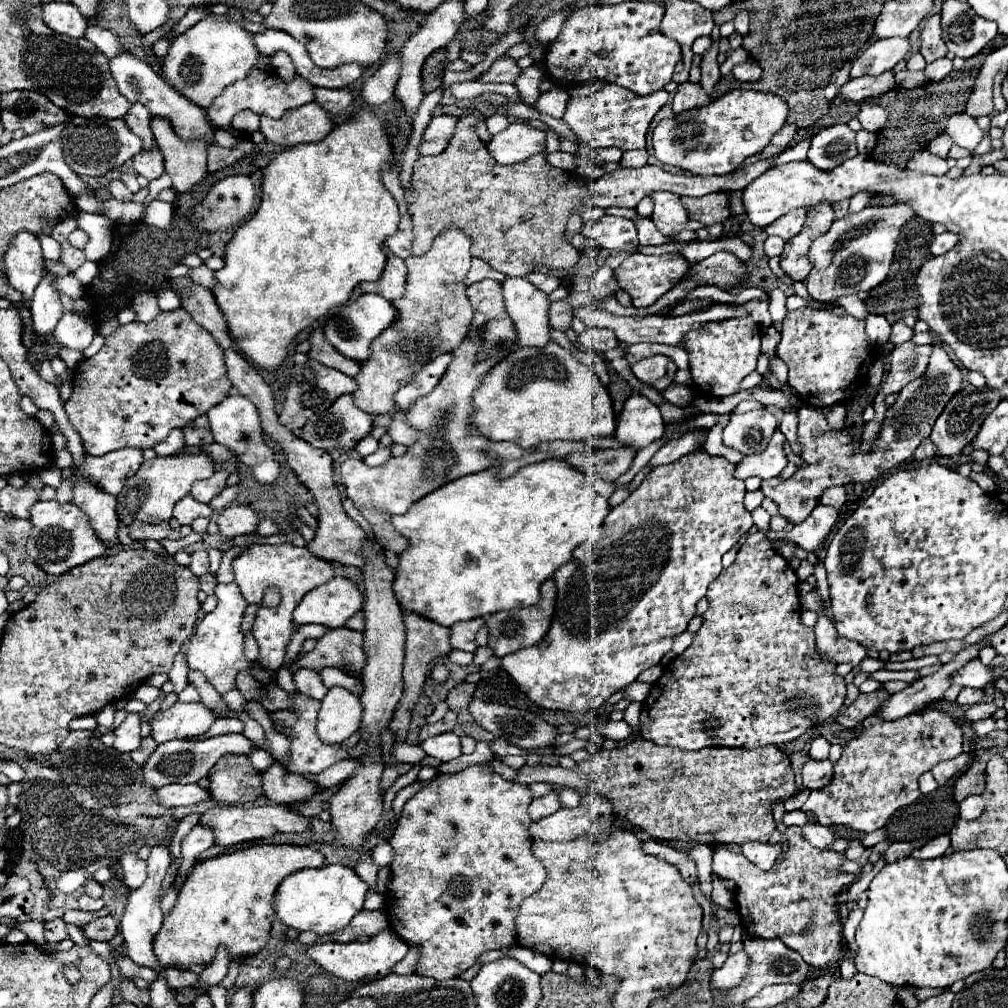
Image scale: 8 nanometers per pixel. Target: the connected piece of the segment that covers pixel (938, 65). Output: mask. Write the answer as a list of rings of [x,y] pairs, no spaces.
[[[948,57],[938,59],[938,61],[930,63],[930,65],[926,65],[924,71],[926,71],[926,75],[928,75],[930,81],[942,81],[942,79],[946,79],[948,73],[952,71],[952,61],[950,61]]]

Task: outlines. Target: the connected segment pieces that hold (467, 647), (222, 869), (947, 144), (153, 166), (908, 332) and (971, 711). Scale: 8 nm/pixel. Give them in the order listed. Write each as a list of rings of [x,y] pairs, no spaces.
[[[478,617],[478,619],[470,619],[470,621],[462,621],[462,623],[456,623],[452,627],[452,635],[450,635],[450,643],[454,649],[460,649],[460,651],[470,651],[474,653],[478,649],[476,645],[476,633],[478,629],[484,625],[484,619]]]
[[[254,845],[242,851],[238,849],[234,853],[224,853],[196,863],[178,893],[176,905],[170,909],[170,913],[164,915],[164,923],[158,931],[158,937],[154,937],[154,955],[158,957],[158,961],[162,961],[162,967],[188,969],[192,965],[210,965],[218,947],[226,947],[230,959],[246,959],[258,953],[270,939],[272,921],[276,917],[272,905],[280,881],[300,869],[318,869],[322,865],[324,855],[320,851],[296,845]]]
[[[942,133],[942,135],[938,135],[938,137],[928,145],[928,151],[934,153],[934,155],[938,155],[938,157],[944,157],[944,159],[946,159],[952,143],[954,143],[954,141],[950,139],[950,135],[948,135],[948,133]]]
[[[160,149],[142,151],[132,159],[132,163],[134,163],[136,173],[144,175],[148,181],[158,179],[164,173],[164,157],[162,157]]]
[[[898,321],[898,323],[894,323],[894,325],[892,325],[890,341],[892,341],[894,345],[898,345],[898,343],[902,343],[902,341],[912,339],[912,335],[914,335],[914,331],[912,331],[904,321]]]
[[[976,703],[976,705],[968,707],[966,717],[968,717],[970,721],[978,721],[978,719],[988,719],[988,717],[992,717],[996,711],[998,711],[998,707],[992,705],[992,703]]]

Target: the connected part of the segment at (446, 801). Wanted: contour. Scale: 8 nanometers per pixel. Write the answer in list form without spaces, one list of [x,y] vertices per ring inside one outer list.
[[[480,763],[480,765],[472,765],[454,775],[438,775],[434,781],[430,781],[424,789],[420,789],[418,793],[414,793],[414,797],[410,797],[406,801],[402,817],[398,821],[398,827],[390,839],[390,843],[394,847],[394,859],[390,865],[392,885],[390,885],[386,915],[388,915],[390,929],[394,933],[398,933],[402,937],[402,941],[406,941],[406,945],[418,949],[420,957],[418,957],[414,973],[424,975],[424,977],[434,977],[434,979],[452,979],[452,977],[462,975],[466,969],[470,969],[484,951],[504,949],[504,947],[510,947],[512,943],[516,943],[514,919],[518,915],[518,907],[526,897],[534,895],[546,881],[546,869],[532,855],[532,839],[528,833],[528,827],[532,823],[532,819],[528,817],[528,795],[530,795],[530,789],[526,785],[506,781],[488,763]]]

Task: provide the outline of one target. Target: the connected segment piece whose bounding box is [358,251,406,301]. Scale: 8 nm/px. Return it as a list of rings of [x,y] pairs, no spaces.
[[[388,251],[388,261],[382,271],[382,277],[374,283],[360,283],[360,293],[378,293],[388,301],[396,301],[404,295],[406,285],[406,265],[400,257],[394,257],[392,251]]]

